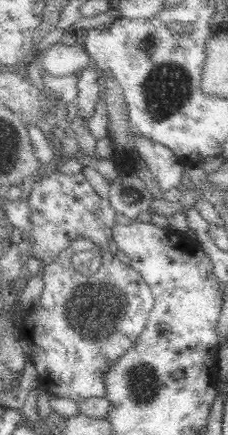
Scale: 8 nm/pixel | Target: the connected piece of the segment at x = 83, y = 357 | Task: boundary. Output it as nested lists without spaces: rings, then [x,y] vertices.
[[[73,241],[60,254],[55,262],[41,268],[44,288],[40,299],[24,314],[24,320],[17,327],[22,342],[30,351],[37,370],[38,385],[56,397],[69,397],[76,402],[87,397],[105,398],[107,384],[105,371],[111,363],[116,363],[129,349],[135,346],[137,339],[146,329],[149,311],[154,305],[154,295],[146,281],[130,266],[124,265],[112,252],[102,255],[103,265],[97,273],[85,276],[72,268],[72,257],[79,251],[92,248],[89,241]]]

